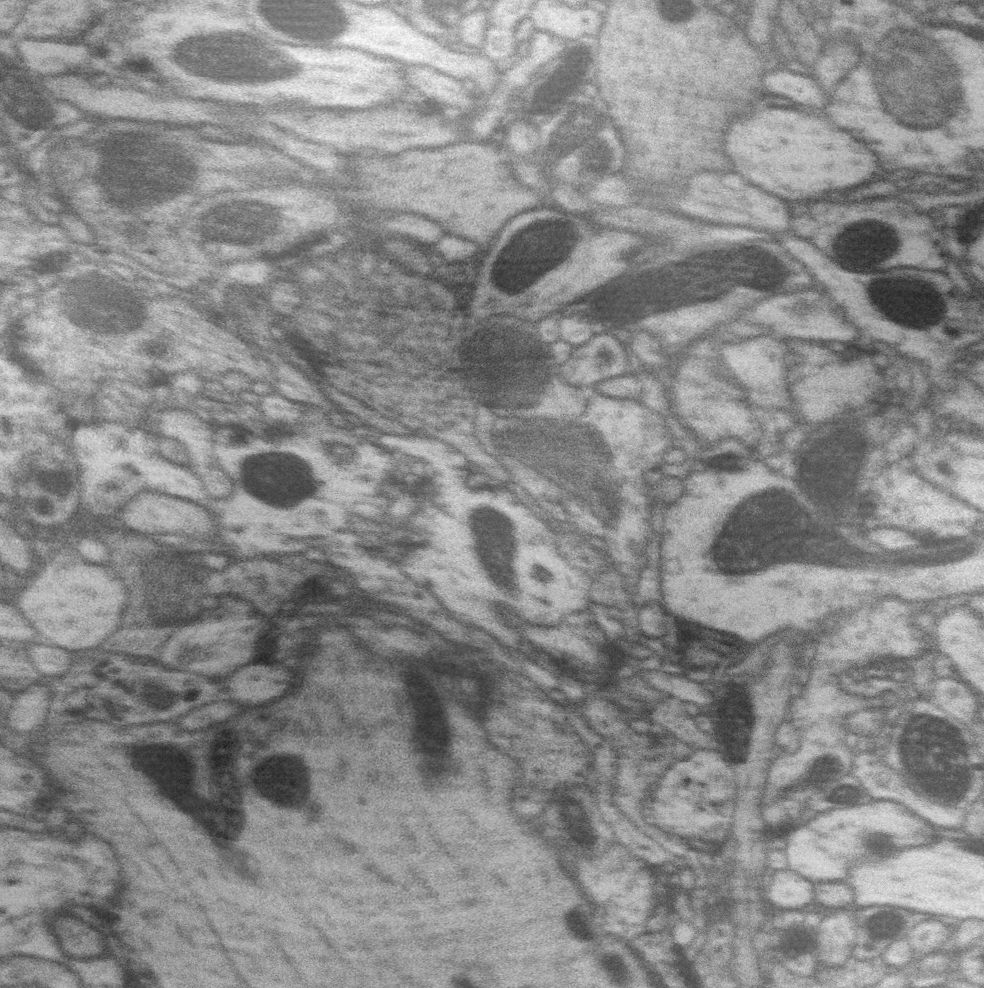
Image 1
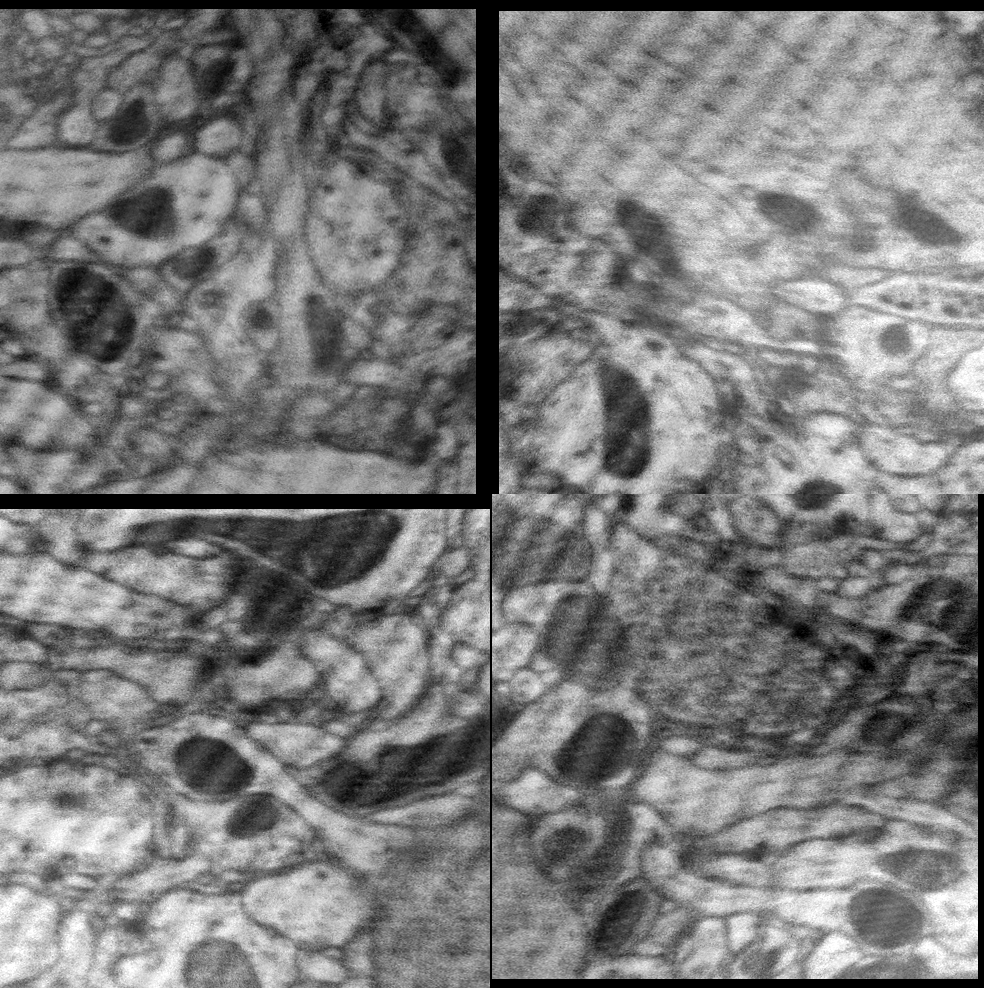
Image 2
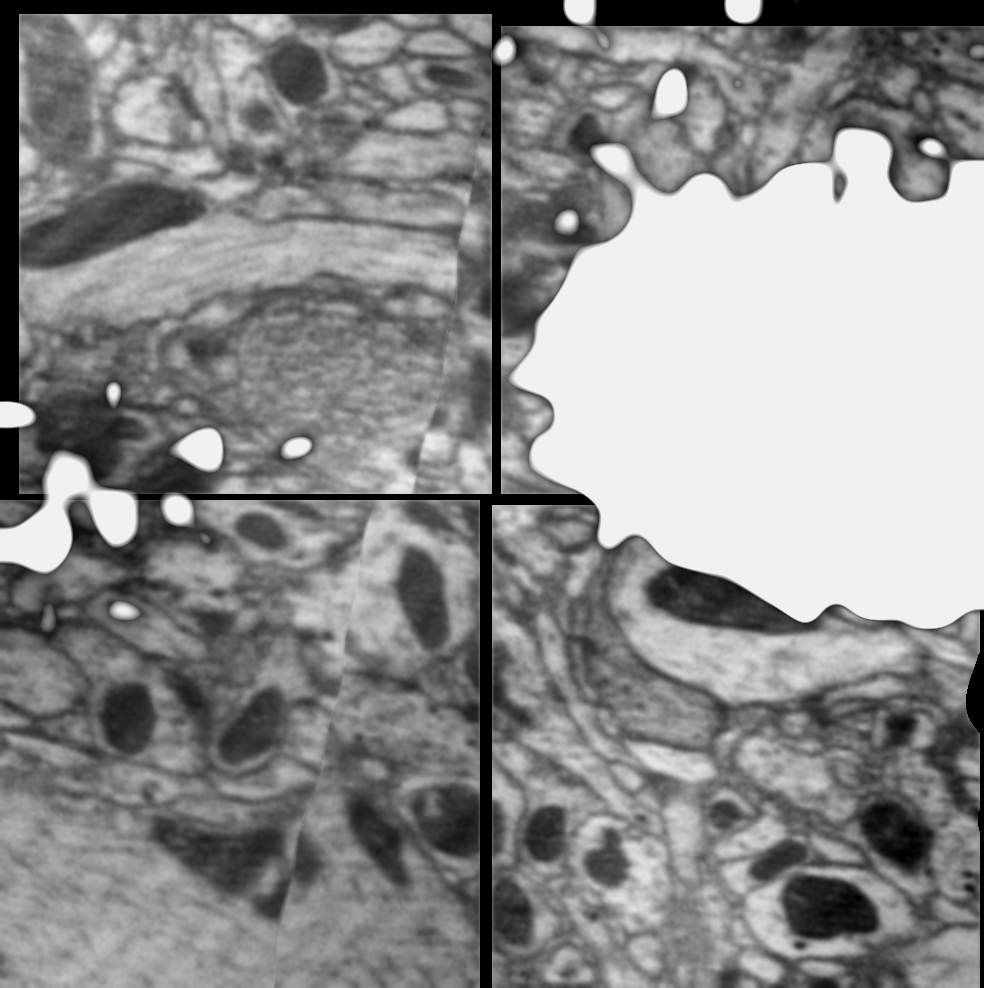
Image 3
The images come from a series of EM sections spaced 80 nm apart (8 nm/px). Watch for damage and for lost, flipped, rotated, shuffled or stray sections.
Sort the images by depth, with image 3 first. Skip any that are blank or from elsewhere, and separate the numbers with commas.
3, 2, 1

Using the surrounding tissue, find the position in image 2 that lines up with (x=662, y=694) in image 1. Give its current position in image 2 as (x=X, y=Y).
(x=421, y=359)

